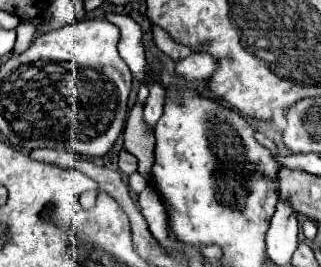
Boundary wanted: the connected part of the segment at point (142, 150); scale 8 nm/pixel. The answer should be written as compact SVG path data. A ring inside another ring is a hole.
M140 103L132 107L122 137L124 137L124 149L130 151L132 155L136 155L136 159L138 159L140 175L144 175L148 179L152 161L154 161L154 133L148 133L148 129L142 121Z

